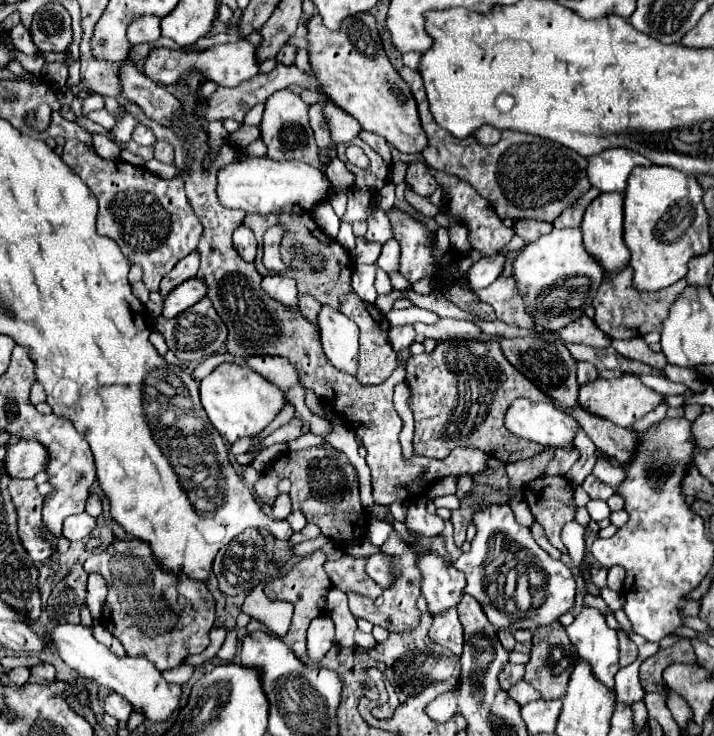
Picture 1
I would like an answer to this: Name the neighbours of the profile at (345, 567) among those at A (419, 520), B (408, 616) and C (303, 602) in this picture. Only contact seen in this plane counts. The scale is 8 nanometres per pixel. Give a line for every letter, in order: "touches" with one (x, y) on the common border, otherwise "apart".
A: apart
B: touches (360, 594)
C: touches (326, 573)

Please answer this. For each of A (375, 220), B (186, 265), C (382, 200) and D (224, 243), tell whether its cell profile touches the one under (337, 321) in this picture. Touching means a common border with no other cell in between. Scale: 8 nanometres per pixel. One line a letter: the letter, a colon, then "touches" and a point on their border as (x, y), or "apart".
A: apart
B: apart
C: apart
D: touches (328, 360)

